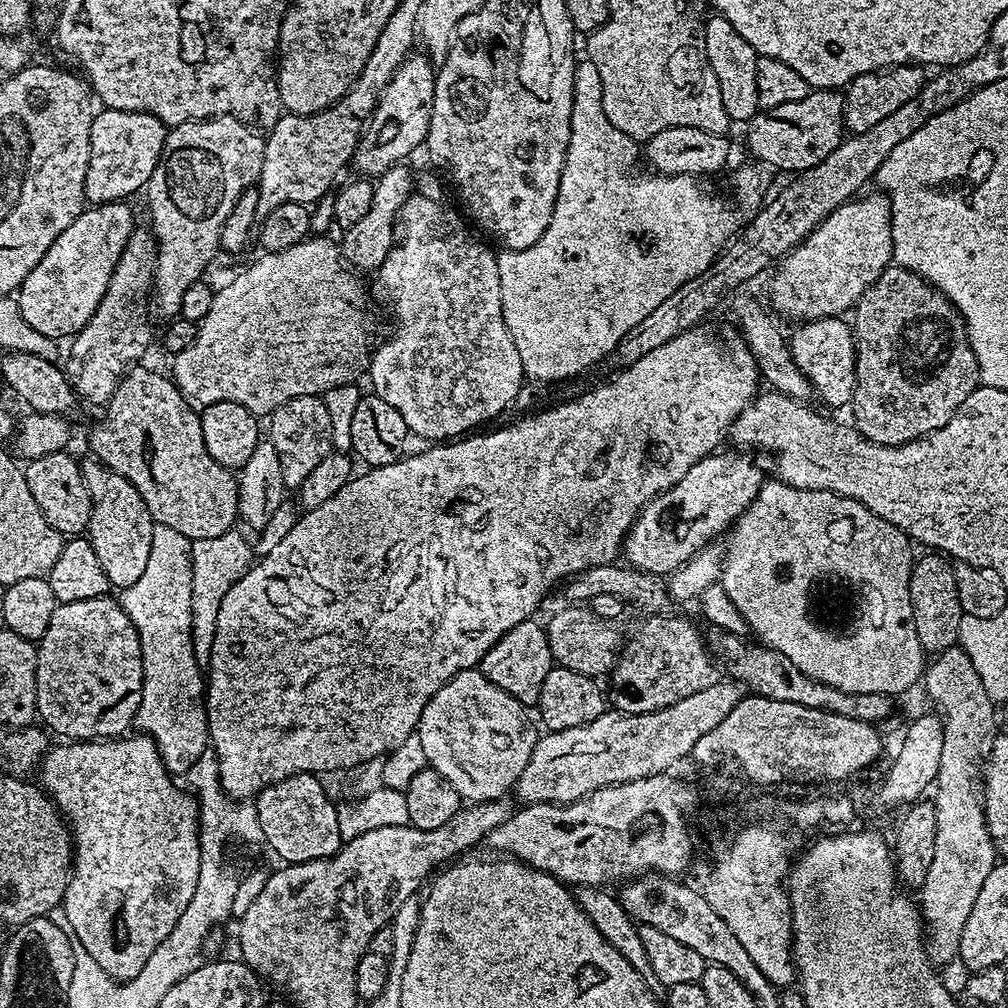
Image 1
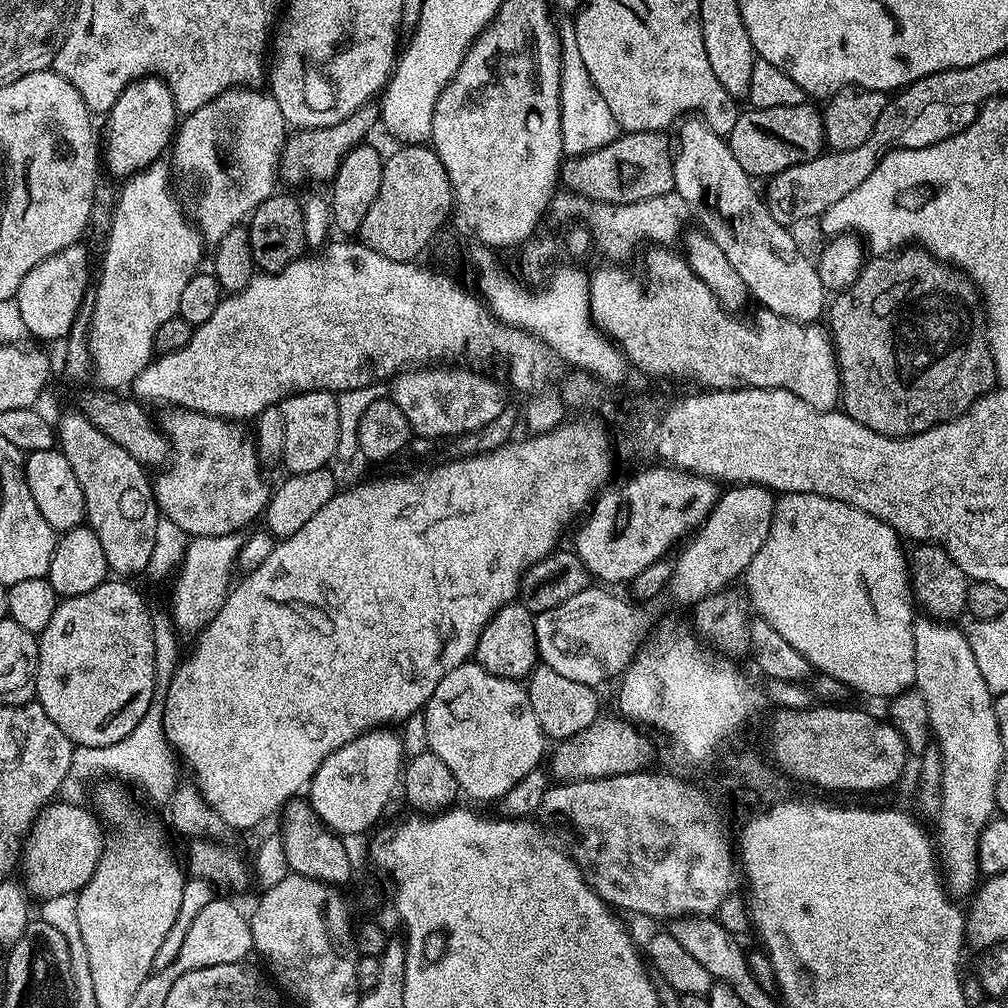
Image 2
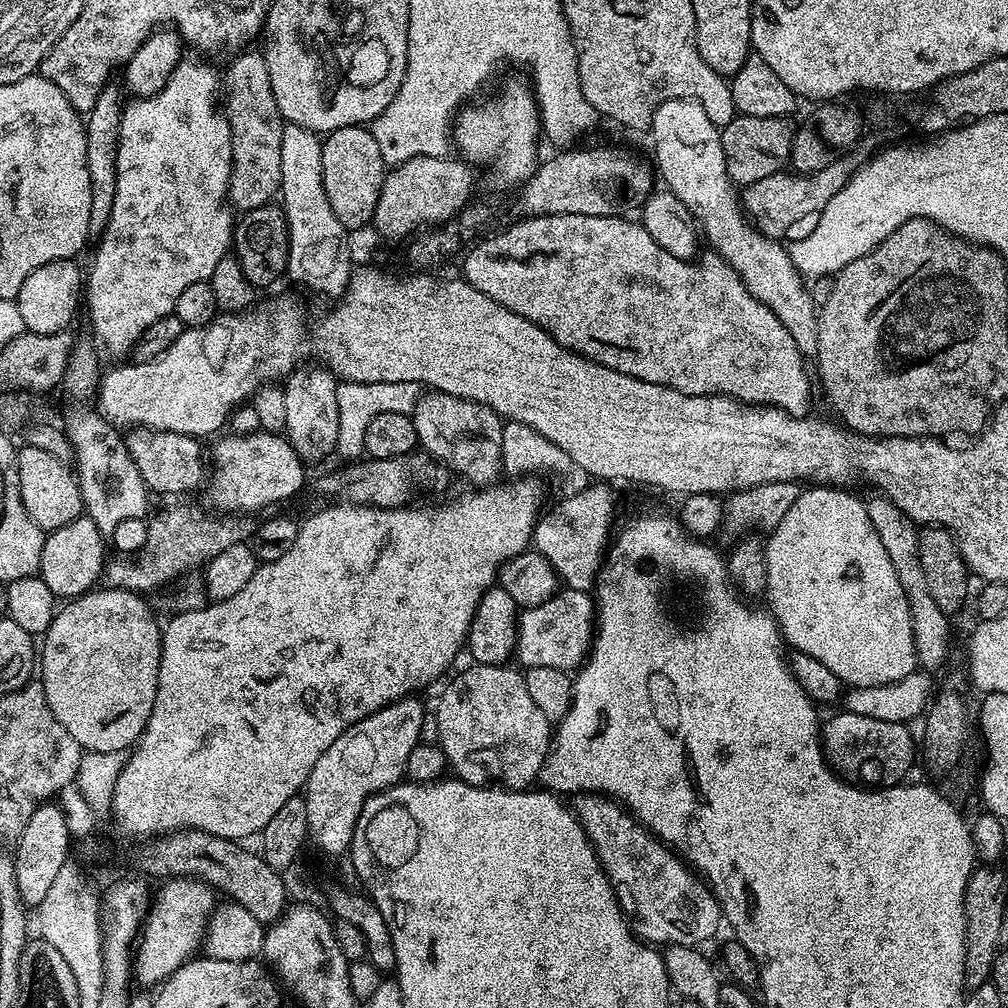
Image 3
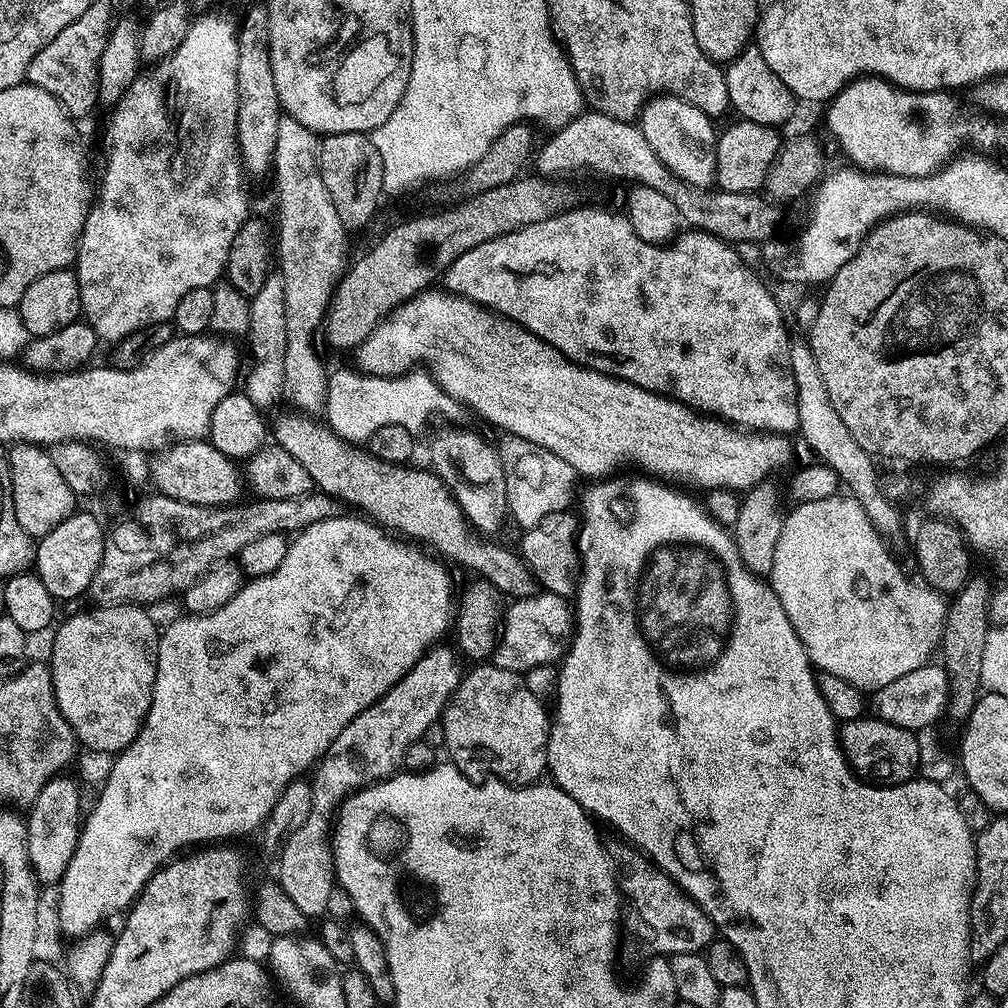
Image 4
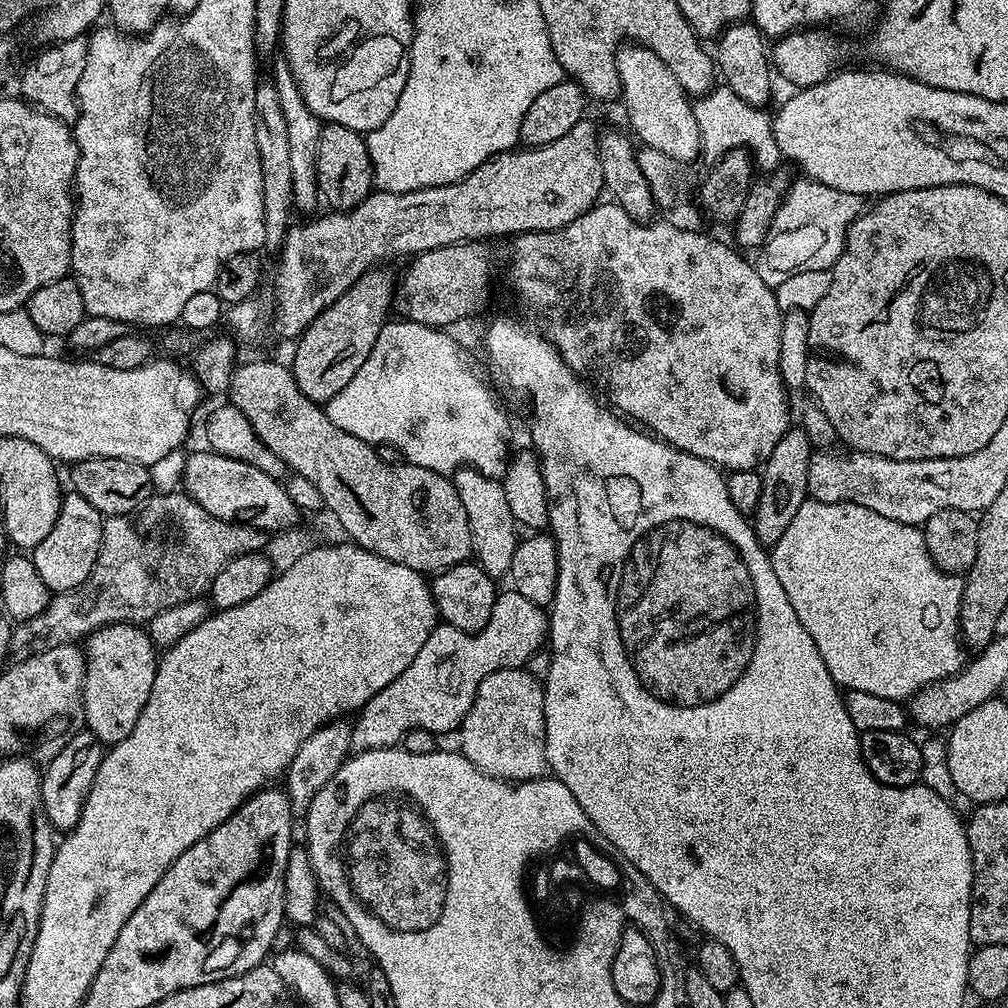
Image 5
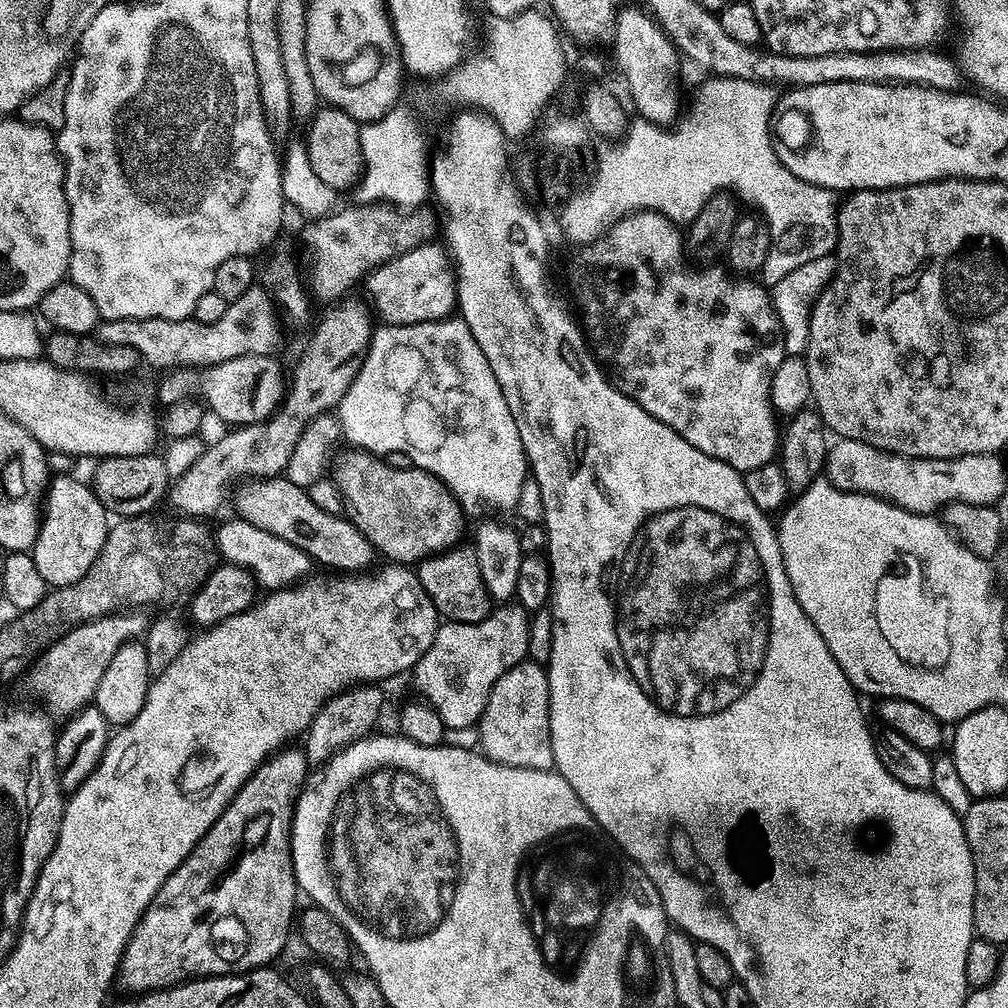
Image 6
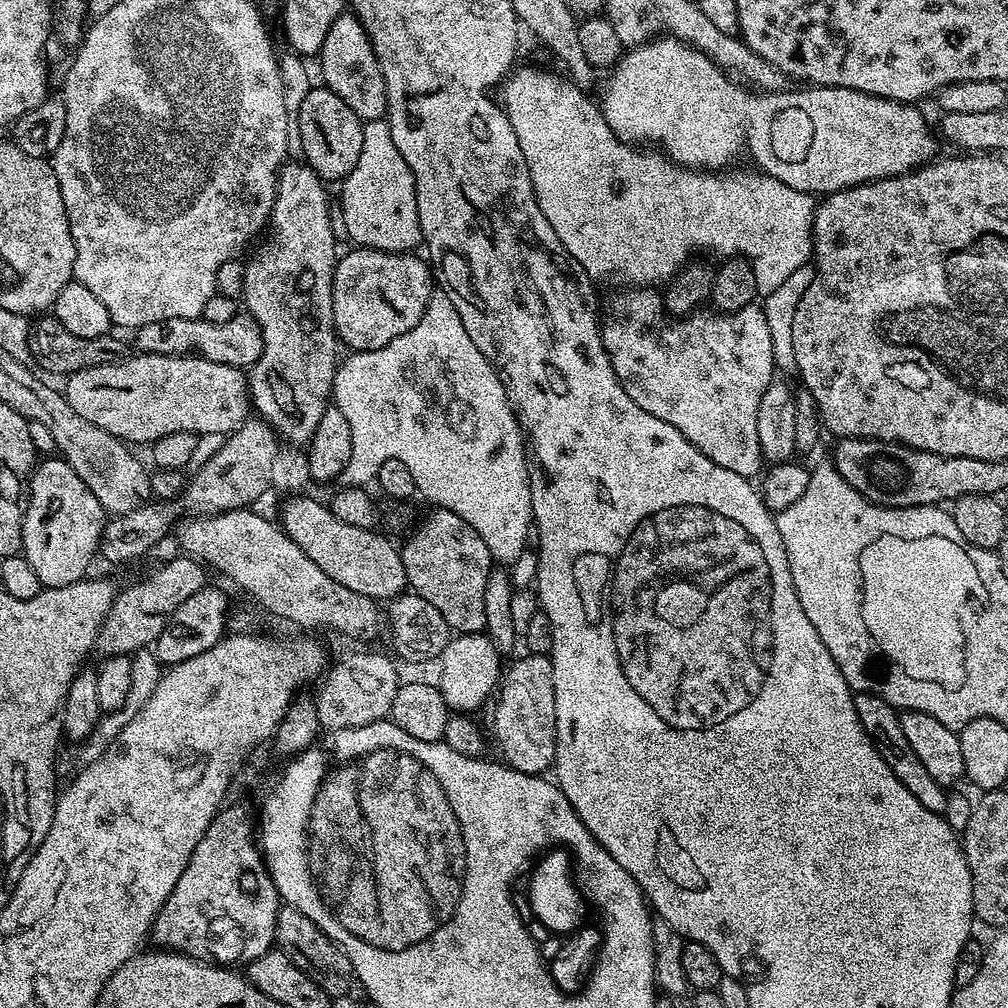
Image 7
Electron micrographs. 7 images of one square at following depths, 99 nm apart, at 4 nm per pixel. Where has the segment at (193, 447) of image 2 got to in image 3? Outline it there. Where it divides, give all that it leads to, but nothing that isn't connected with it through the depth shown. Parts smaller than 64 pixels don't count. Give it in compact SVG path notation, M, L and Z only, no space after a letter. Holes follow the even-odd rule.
M263 430L244 435L227 435L221 435L215 441L217 444L212 452L210 448L211 463L212 460L216 463L216 469L210 472L211 507L217 513L253 514L259 508L268 508L271 504L290 499L303 486L305 461L300 459L283 435Z

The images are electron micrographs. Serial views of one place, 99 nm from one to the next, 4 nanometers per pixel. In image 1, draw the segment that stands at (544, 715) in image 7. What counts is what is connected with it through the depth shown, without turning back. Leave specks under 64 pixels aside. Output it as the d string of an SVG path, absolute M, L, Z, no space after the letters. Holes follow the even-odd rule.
M479 667L454 674L454 678L450 678L450 682L446 682L446 686L442 686L442 690L438 690L438 694L434 694L434 698L430 698L430 702L426 702L426 710L422 710L418 734L422 738L422 750L426 750L428 767L438 770L438 774L442 774L442 778L446 778L446 782L450 782L450 786L454 786L454 790L458 790L458 794L465 801L479 802L507 797L515 789L522 770L526 769L531 751L534 750L538 739L537 733L534 734L528 729L528 720L524 717L524 712L526 712L525 705L518 703L510 694L506 694L506 690L502 690L502 686L494 686L494 682L490 682L490 678L483 676Z

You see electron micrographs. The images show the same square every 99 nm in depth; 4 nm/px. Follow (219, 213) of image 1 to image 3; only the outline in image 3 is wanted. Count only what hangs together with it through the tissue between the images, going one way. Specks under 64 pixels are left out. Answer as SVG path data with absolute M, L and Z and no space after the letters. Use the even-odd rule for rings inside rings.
M241 51L229 66L228 101L222 104L222 111L232 127L232 177L228 199L237 209L240 207L241 213L269 203L280 191L282 134L286 123L270 86L270 70L266 70L263 51L252 51Z

